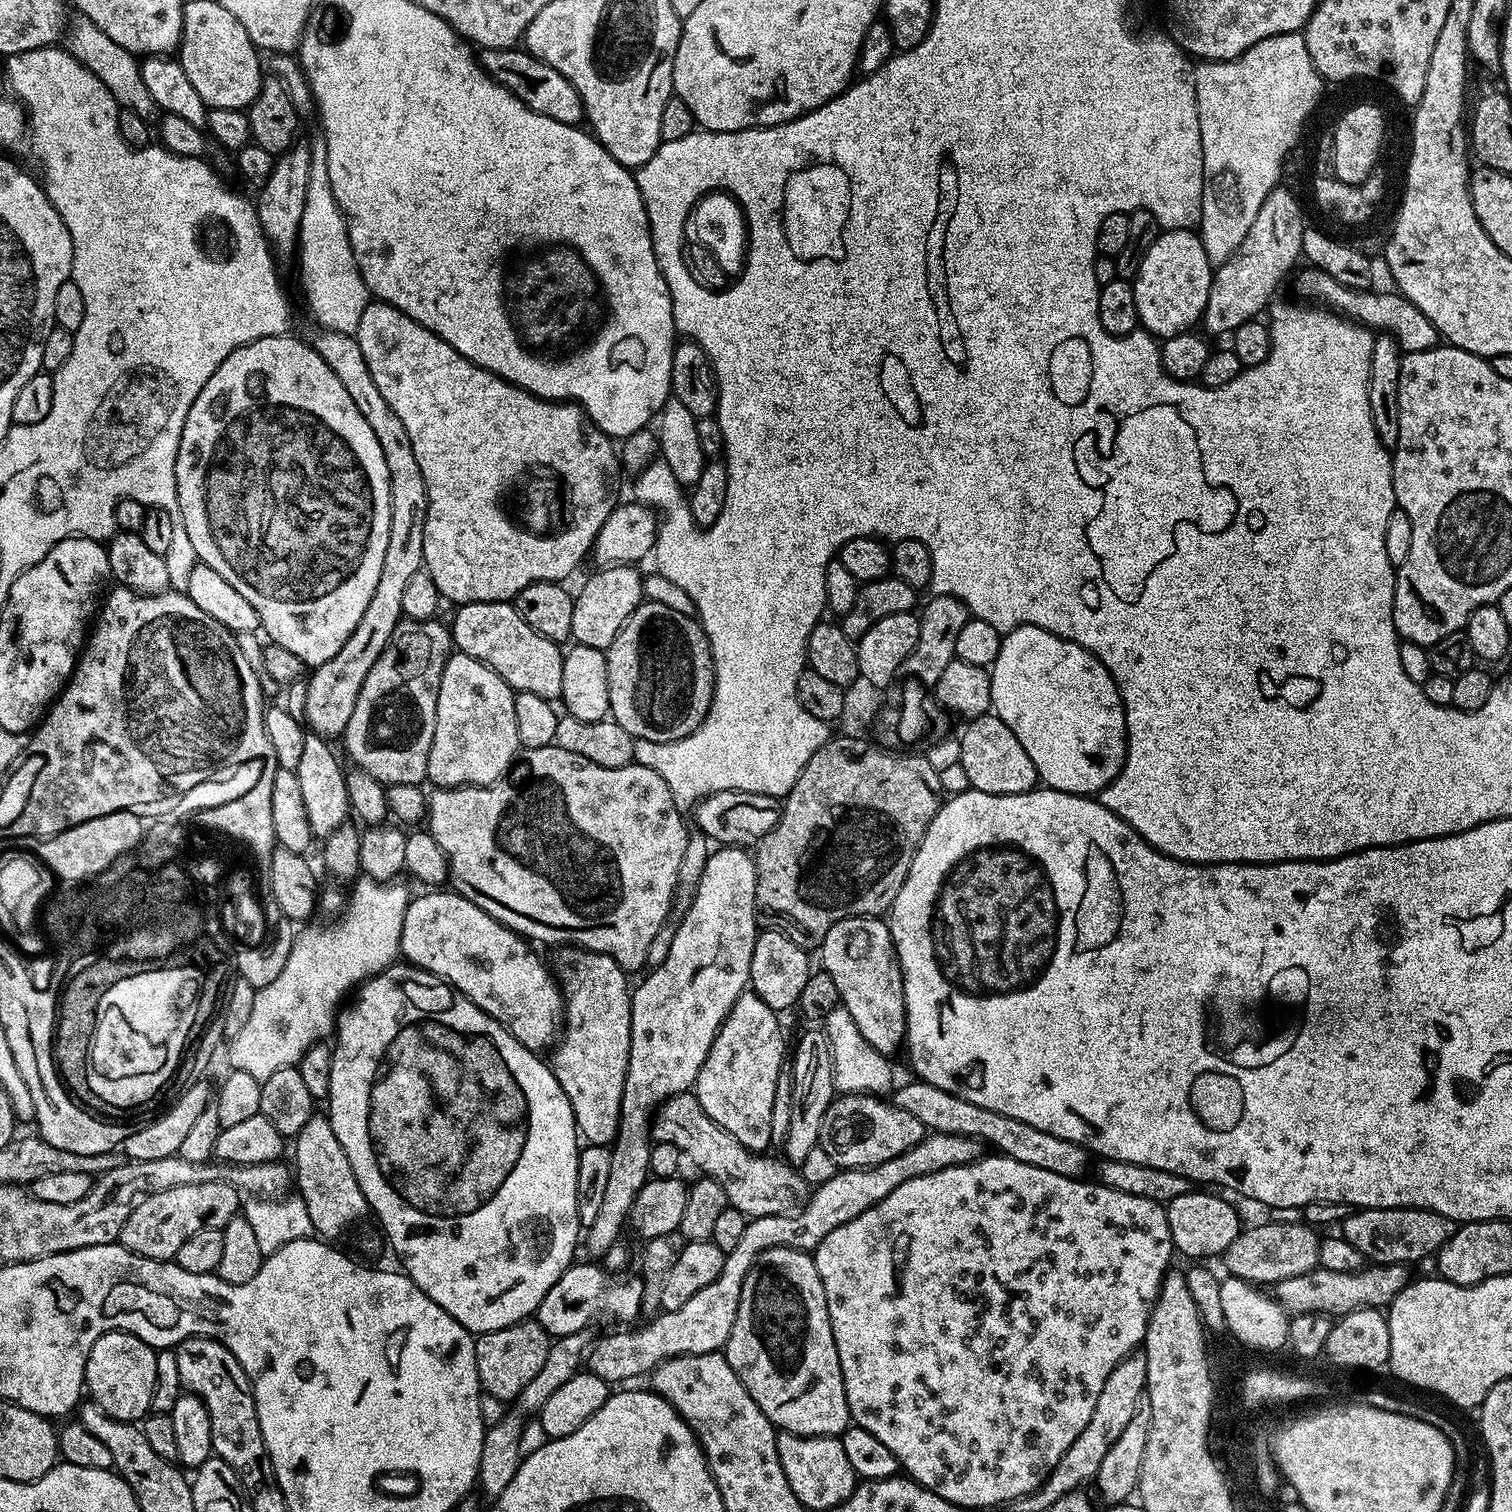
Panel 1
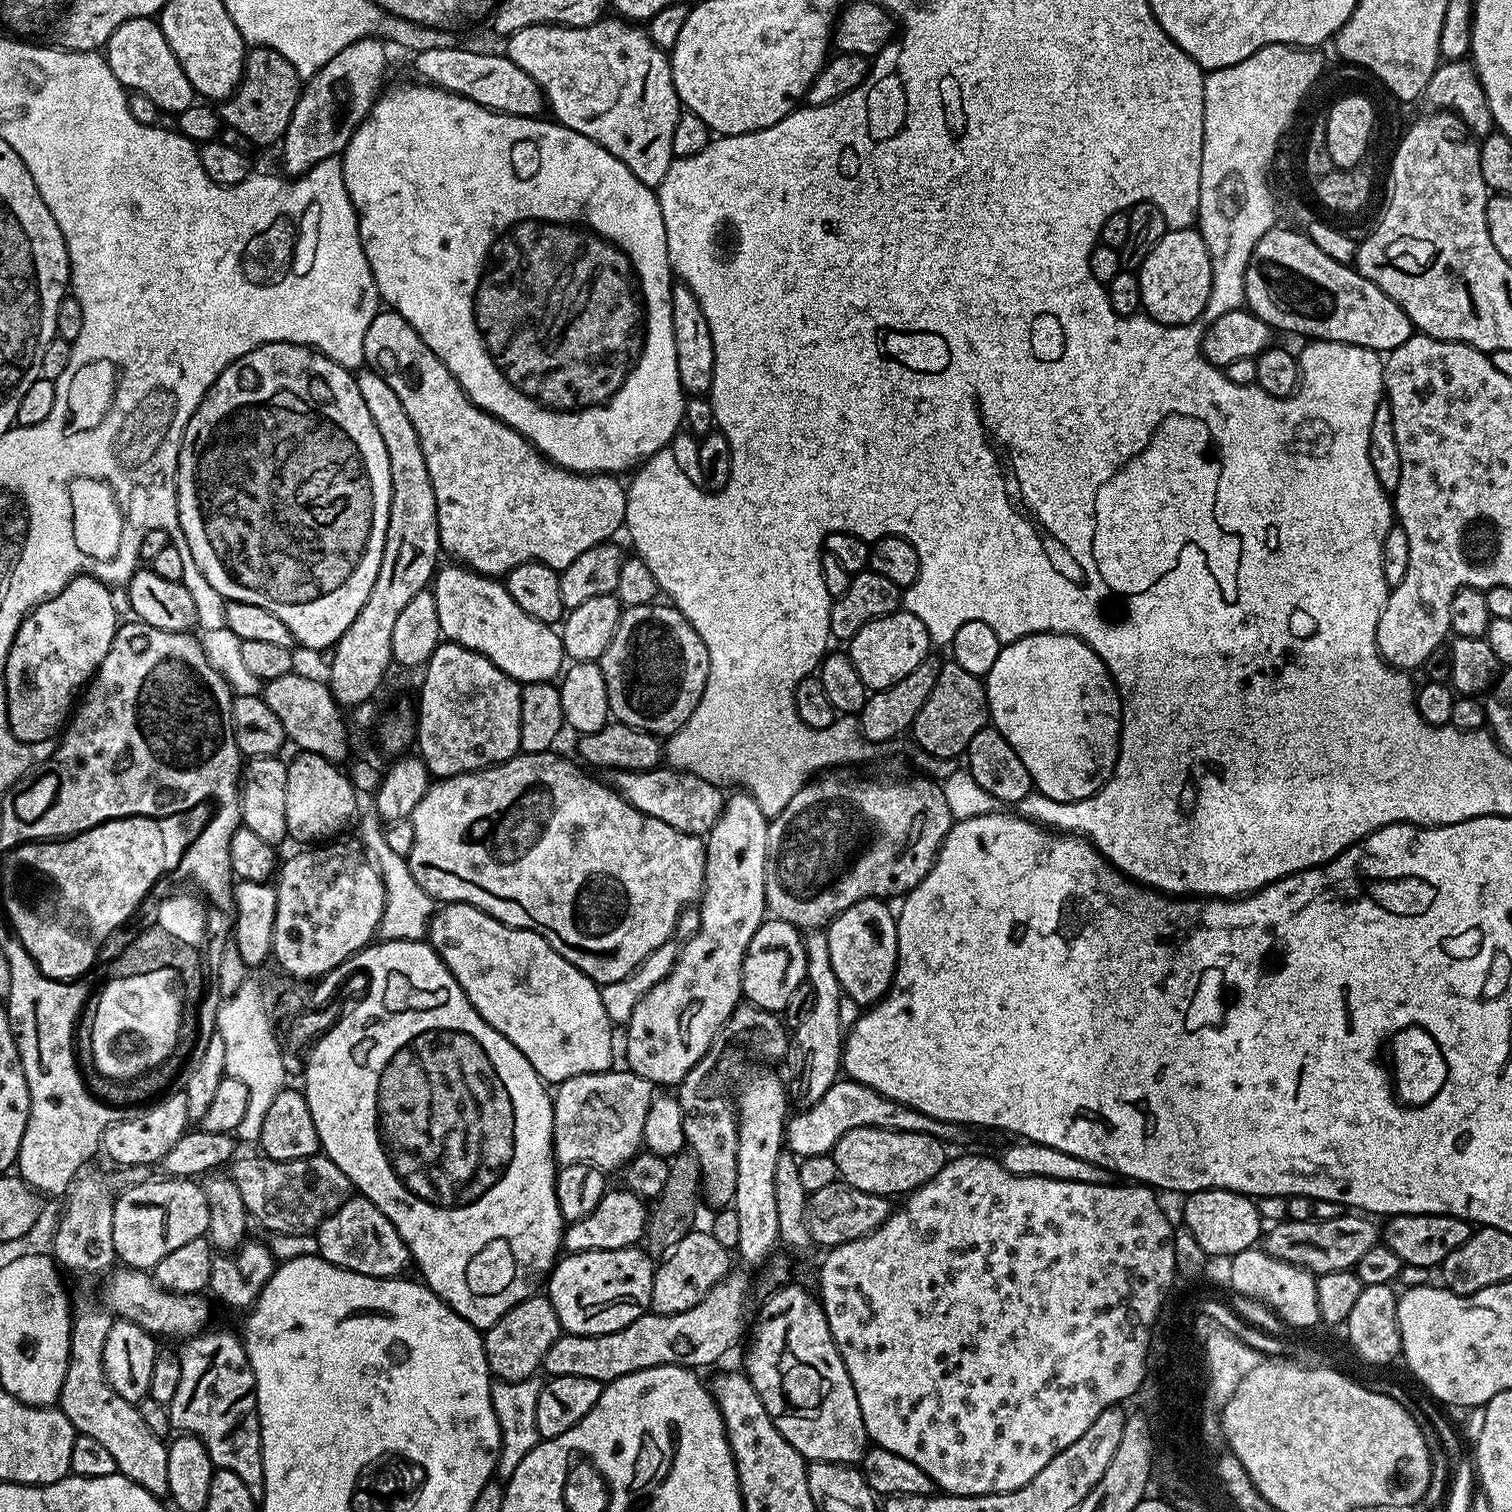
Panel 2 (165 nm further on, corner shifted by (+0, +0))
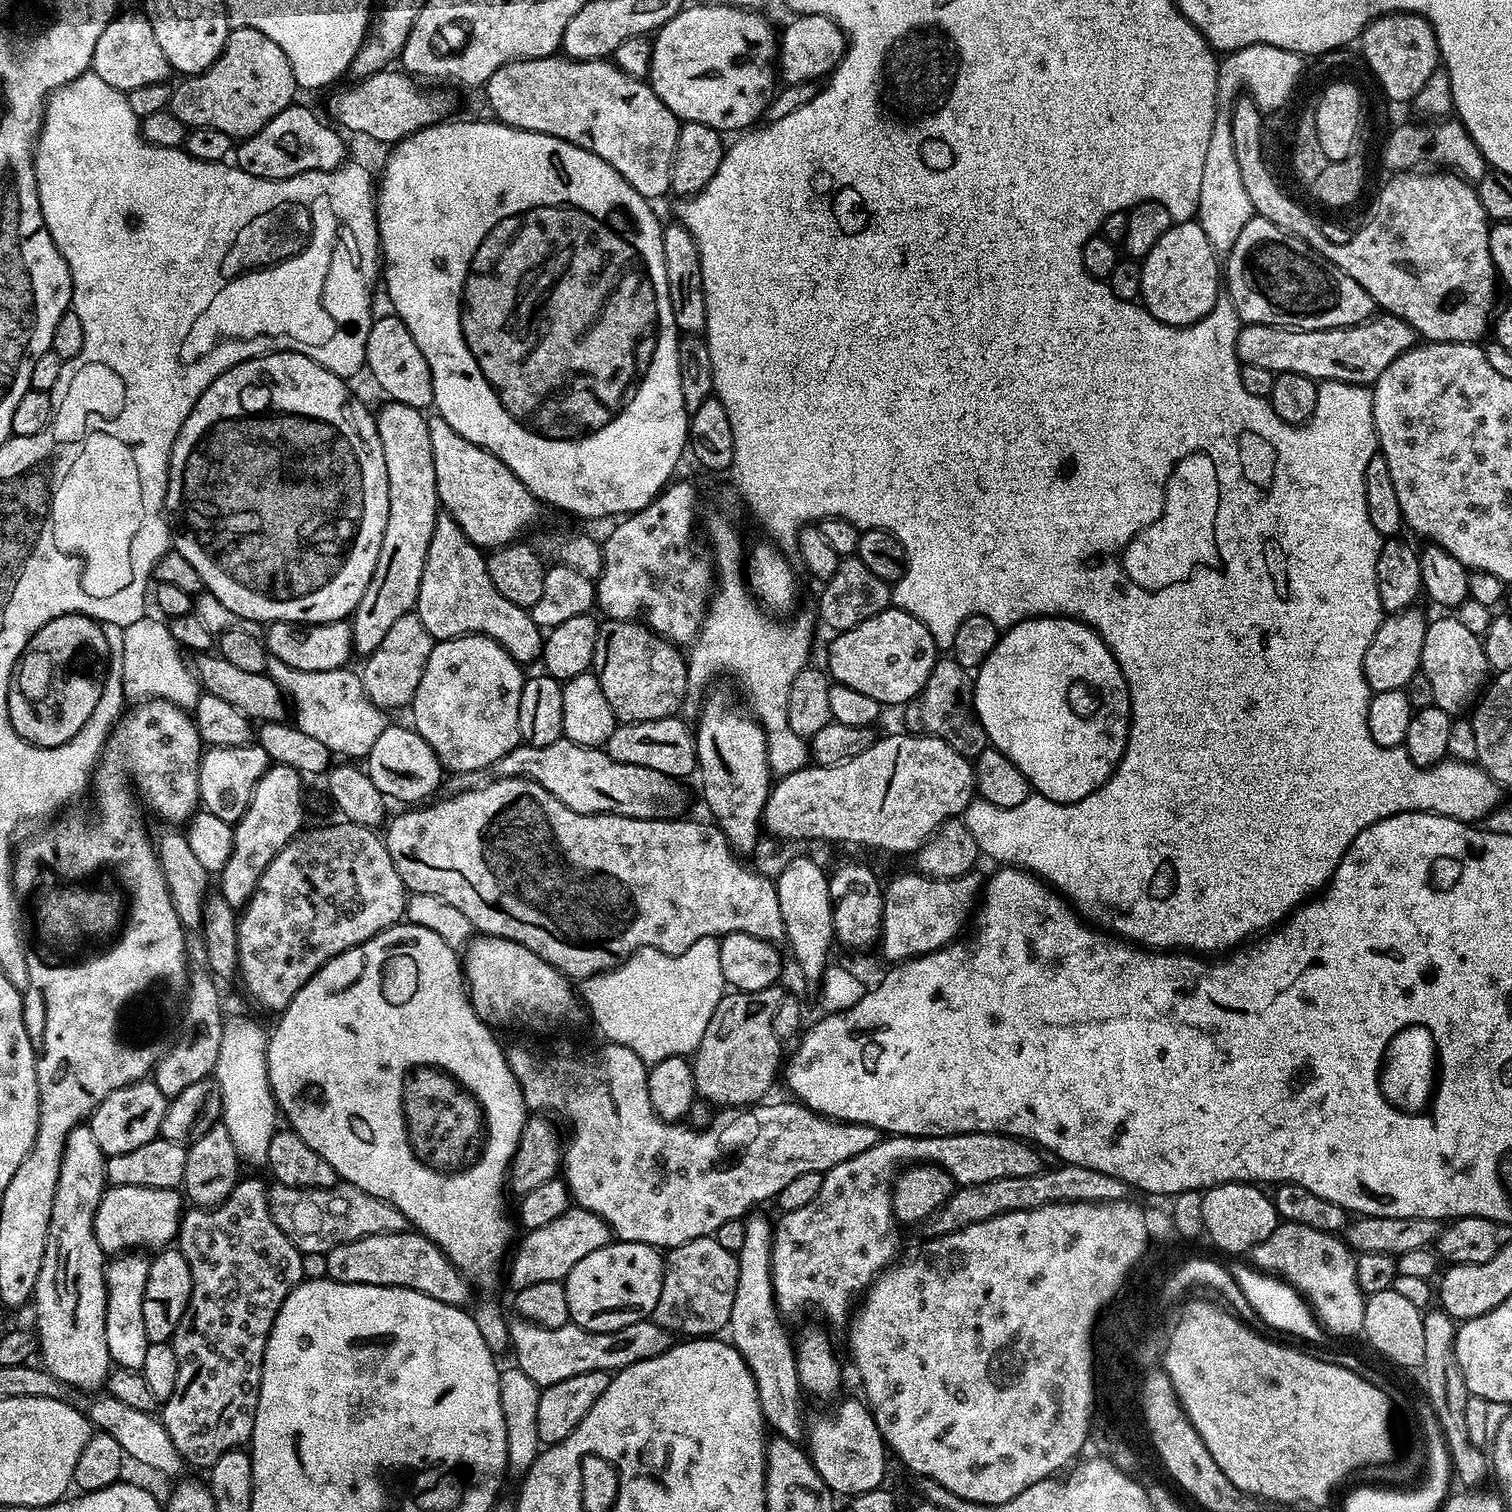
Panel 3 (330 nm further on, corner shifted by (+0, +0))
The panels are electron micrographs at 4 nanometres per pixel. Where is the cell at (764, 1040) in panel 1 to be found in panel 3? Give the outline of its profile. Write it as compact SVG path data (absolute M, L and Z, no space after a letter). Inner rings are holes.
M752 1214L744 1220L742 1250L737 1255L738 1290L734 1290L734 1310L726 1332L732 1347L742 1354L756 1383L758 1402L762 1406L765 1425L775 1435L800 1442L806 1436L806 1415L800 1406L802 1389L796 1373L796 1353L784 1330L785 1321L776 1308L772 1285L773 1221ZM784 1323L784 1324L783 1324ZM732 1335L732 1336L731 1336ZM773 1428L773 1429L772 1429Z

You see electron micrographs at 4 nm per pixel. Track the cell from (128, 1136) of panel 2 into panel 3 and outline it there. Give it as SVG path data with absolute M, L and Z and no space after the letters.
M148 1078L130 1086L122 1086L114 1090L114 1094L106 1094L90 1117L94 1139L98 1141L105 1157L138 1150L138 1146L146 1146L146 1142L157 1139L162 1120L166 1118L168 1102L169 1097L164 1096L162 1090L158 1090L158 1086Z

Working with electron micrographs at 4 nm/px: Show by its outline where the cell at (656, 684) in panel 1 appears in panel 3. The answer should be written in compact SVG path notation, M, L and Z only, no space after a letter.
M605 619L600 624L598 638L594 642L591 671L596 673L602 686L602 694L606 694L606 702L610 702L610 710L614 710L617 721L621 724L675 716L681 711L680 707L685 707L686 697L690 691L685 653L677 645L665 640L645 624L636 623L635 620Z

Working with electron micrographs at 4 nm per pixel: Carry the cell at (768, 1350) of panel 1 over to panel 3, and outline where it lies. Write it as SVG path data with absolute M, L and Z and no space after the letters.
M860 1398L843 1400L839 1401L841 1404L833 1412L816 1416L813 1420L811 1417L807 1421L806 1451L829 1492L837 1497L851 1498L885 1483L886 1445L867 1403Z

